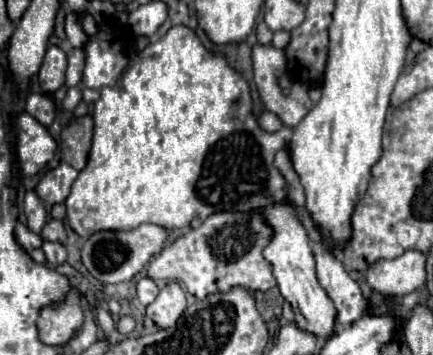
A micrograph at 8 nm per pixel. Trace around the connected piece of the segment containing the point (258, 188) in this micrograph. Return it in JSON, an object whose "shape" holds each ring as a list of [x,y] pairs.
{"shape":[[[172,26],[158,42],[148,44],[126,66],[120,88],[106,86],[94,102],[94,140],[86,168],[78,174],[70,196],[66,198],[68,222],[72,230],[88,238],[100,230],[132,230],[152,222],[164,228],[184,228],[194,218],[208,218],[216,212],[260,210],[264,222],[274,230],[264,258],[270,262],[282,296],[292,304],[296,324],[320,338],[332,334],[336,308],[316,278],[310,238],[302,226],[296,208],[288,202],[288,184],[274,166],[278,150],[286,148],[292,130],[264,132],[252,114],[250,86],[220,54],[204,48],[200,38],[188,26]]]}

